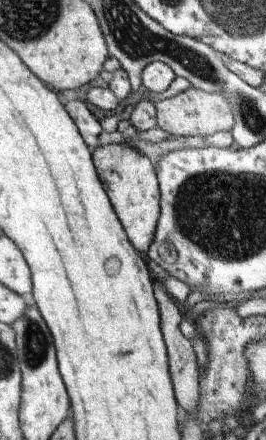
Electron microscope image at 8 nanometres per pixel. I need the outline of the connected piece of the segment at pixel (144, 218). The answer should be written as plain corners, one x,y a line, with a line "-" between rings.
126,144
100,146
92,154
94,166
98,166
98,174
102,174
101,182
106,182
106,190
110,190
110,202
114,202
114,211
118,210
118,219
122,218
121,224
130,243
142,253
147,253
156,237
162,210
155,160

